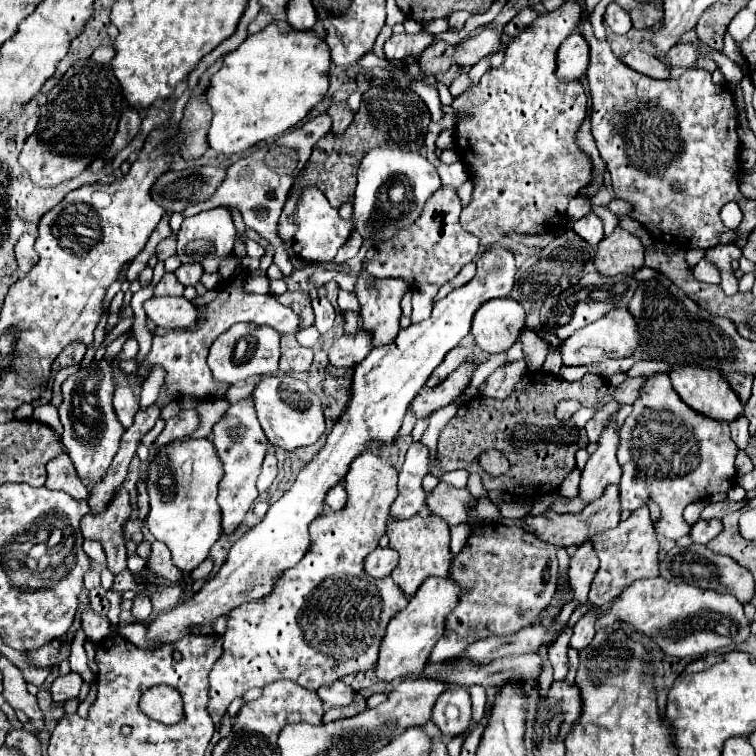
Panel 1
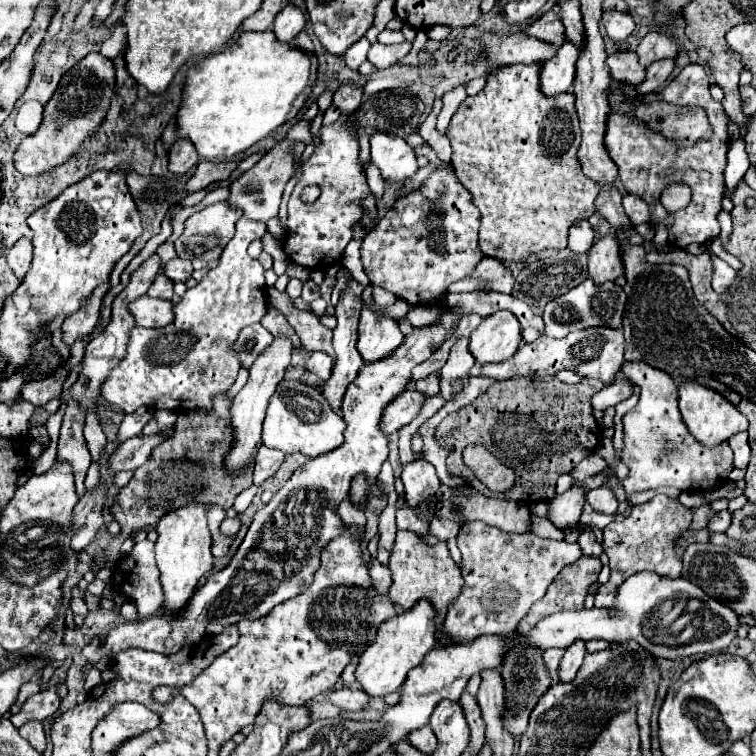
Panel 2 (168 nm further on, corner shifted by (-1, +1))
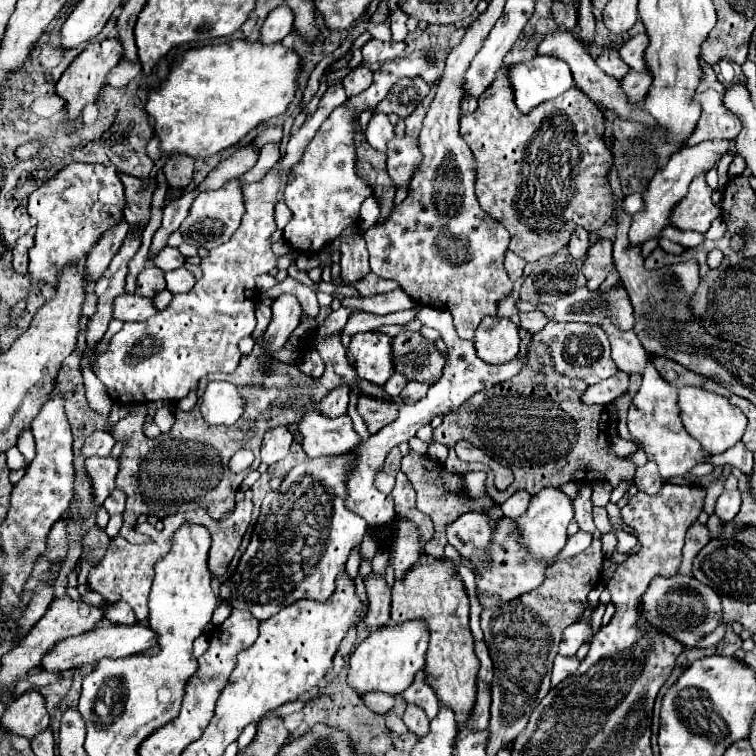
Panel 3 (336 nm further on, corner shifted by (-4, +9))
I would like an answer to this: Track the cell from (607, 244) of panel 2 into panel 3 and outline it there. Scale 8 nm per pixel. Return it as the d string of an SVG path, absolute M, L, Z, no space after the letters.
M597 240L589 246L587 258L583 262L583 274L587 278L589 292L597 292L607 274L613 270L613 244L611 240Z

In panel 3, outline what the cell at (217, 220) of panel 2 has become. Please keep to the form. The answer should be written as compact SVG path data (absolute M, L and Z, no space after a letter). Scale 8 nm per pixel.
M235 178L217 190L201 190L195 196L195 200L189 208L189 216L183 220L179 230L187 244L211 250L231 238L231 234L239 228L241 218L243 218L243 186Z

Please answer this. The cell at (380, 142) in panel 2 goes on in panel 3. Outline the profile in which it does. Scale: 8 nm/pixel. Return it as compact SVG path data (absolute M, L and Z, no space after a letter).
M373 114L371 120L369 120L369 124L367 124L365 136L367 136L367 142L369 142L373 148L385 152L385 150L387 150L387 142L395 136L393 124L389 122L387 114Z

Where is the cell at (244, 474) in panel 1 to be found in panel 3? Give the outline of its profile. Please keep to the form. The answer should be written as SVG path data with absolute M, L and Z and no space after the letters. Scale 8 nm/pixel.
M281 294L273 300L271 308L273 308L273 318L265 332L265 342L269 344L271 350L279 350L301 322L301 304L297 296Z

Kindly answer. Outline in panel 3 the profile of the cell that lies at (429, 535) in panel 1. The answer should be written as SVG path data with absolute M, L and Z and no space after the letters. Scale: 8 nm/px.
M435 560L433 566L413 566L405 580L395 582L391 624L403 624L407 620L423 620L427 624L431 640L423 668L425 682L437 694L441 706L455 712L459 734L469 732L467 724L477 694L479 658L473 652L475 640L469 630L469 598L451 560Z

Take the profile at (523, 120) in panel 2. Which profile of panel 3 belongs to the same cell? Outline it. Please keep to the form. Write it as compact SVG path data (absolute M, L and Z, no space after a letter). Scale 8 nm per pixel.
M501 70L499 76L495 78L495 82L491 84L491 88L487 88L487 92L483 92L483 96L479 98L479 108L473 114L461 118L461 136L469 144L471 152L477 158L477 184L475 184L475 192L477 192L479 206L491 218L495 218L497 222L501 222L507 228L507 232L511 234L511 244L509 244L509 250L511 252L515 252L517 256L521 256L527 262L537 262L539 258L551 256L551 254L559 252L563 246L567 246L571 234L577 228L585 228L587 232L597 232L607 220L613 218L613 212L615 212L615 206L617 204L615 204L615 196L613 196L613 190L611 190L609 180L607 180L607 172L611 168L613 156L611 156L607 144L603 142L603 134L605 134L605 118L603 118L603 114L597 110L597 106L579 88L567 90L565 92L565 98L555 98L555 104L541 104L539 108L533 108L533 112L521 114L517 110L515 102L513 102L513 92L511 92L509 78L507 78L507 72L505 70Z

